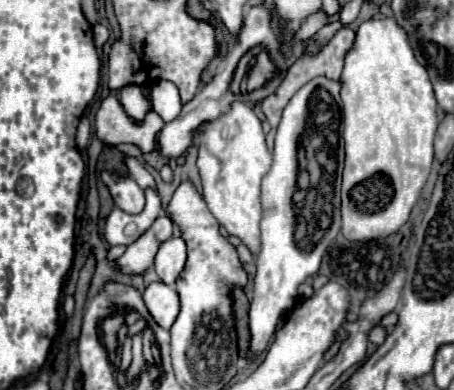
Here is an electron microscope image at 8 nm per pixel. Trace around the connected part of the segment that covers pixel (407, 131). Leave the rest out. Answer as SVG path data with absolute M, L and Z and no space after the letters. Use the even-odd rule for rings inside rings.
M370 19L356 31L356 41L346 55L342 71L344 103L344 141L346 159L342 173L342 235L348 241L374 241L400 231L416 205L434 157L434 135L438 127L436 99L426 69L414 59L406 31L394 19Z

